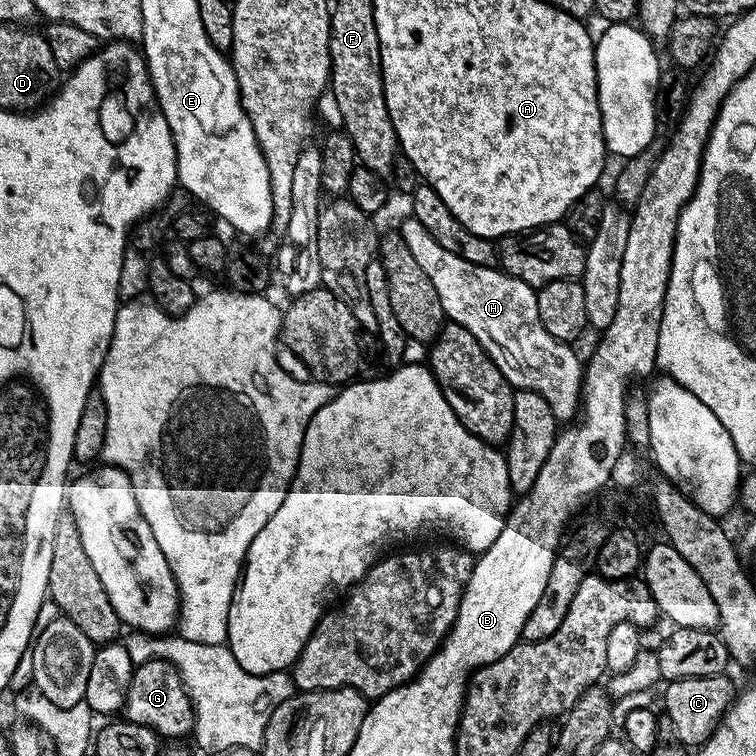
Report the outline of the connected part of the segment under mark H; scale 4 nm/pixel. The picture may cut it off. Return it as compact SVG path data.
M405 218L398 225L398 231L406 246L410 246L410 254L414 254L418 266L422 266L430 282L434 282L434 290L438 290L438 298L442 298L445 317L451 323L461 324L474 334L474 338L478 338L513 389L525 388L542 394L542 398L550 402L550 410L557 421L575 421L582 408L582 360L576 357L571 343L556 340L550 330L542 326L538 318L537 289L509 276L499 267L474 266L466 262L466 258L458 258L458 254L442 250L442 246L426 234L426 226L422 226L422 222Z

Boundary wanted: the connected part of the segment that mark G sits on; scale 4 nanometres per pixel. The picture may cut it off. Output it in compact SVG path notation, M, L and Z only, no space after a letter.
M151 660L135 665L122 712L133 724L153 728L164 738L180 738L176 736L184 736L187 732L189 735L194 728L192 699L188 697L180 671L167 660Z

